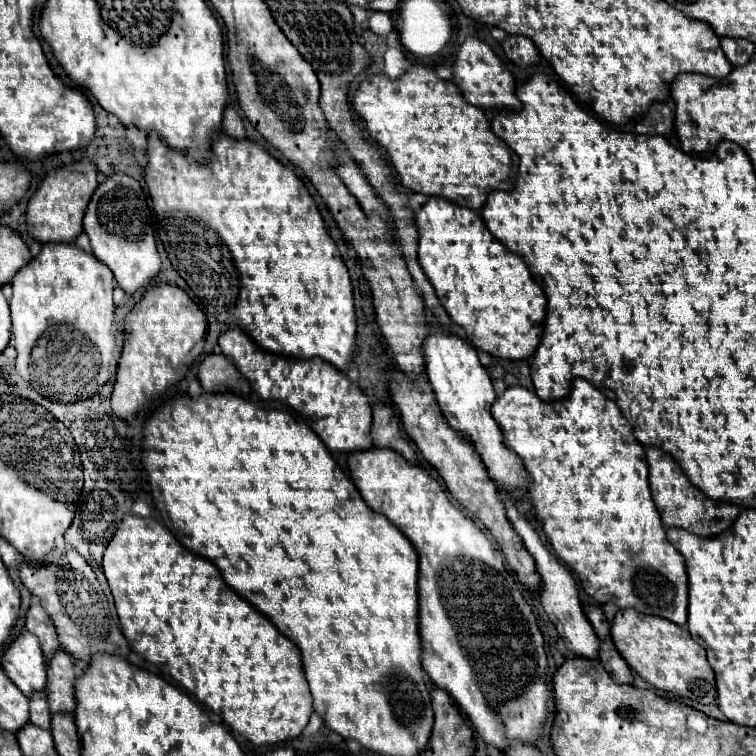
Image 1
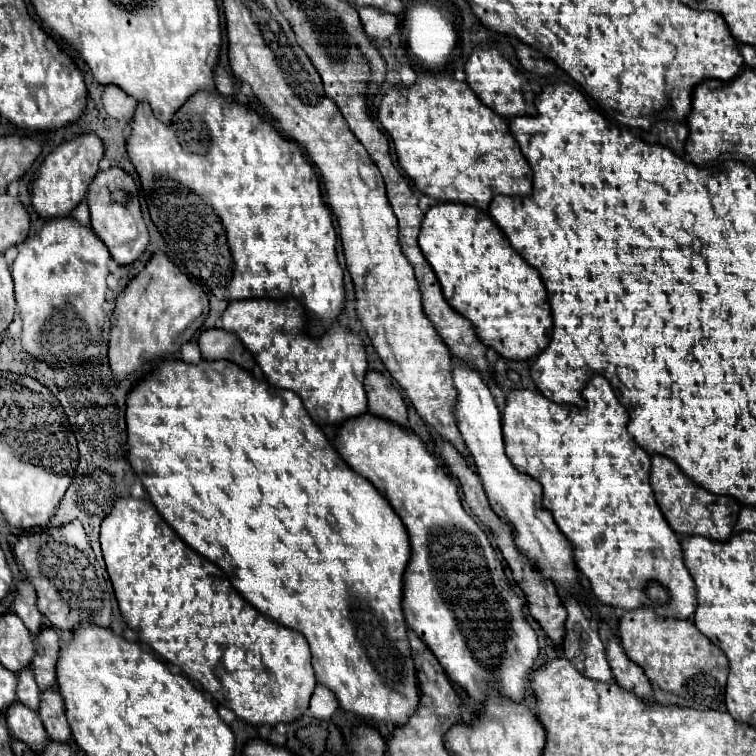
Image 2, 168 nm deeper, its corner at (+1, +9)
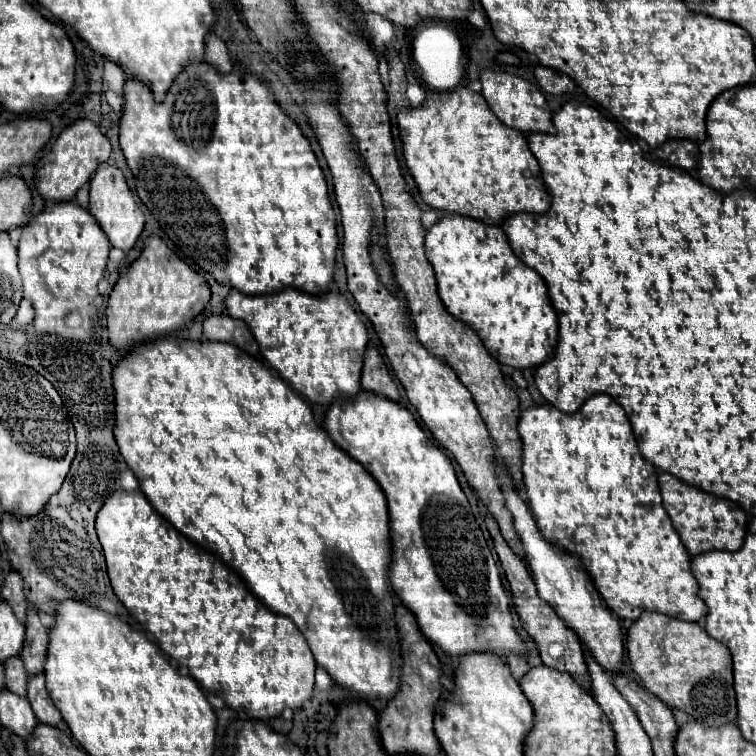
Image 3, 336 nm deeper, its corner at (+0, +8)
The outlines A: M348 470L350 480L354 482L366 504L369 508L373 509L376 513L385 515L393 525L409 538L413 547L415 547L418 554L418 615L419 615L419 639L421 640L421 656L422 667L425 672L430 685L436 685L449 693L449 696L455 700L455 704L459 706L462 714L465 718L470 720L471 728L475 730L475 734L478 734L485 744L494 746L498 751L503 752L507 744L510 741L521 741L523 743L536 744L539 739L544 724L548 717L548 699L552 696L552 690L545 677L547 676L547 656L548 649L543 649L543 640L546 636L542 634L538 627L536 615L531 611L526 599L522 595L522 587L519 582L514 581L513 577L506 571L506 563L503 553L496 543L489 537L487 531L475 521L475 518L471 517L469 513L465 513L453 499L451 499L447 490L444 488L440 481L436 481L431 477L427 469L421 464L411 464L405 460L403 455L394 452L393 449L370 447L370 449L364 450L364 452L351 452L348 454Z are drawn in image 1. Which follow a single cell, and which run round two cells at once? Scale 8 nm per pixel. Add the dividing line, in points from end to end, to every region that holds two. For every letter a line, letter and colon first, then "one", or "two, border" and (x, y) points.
A: one

